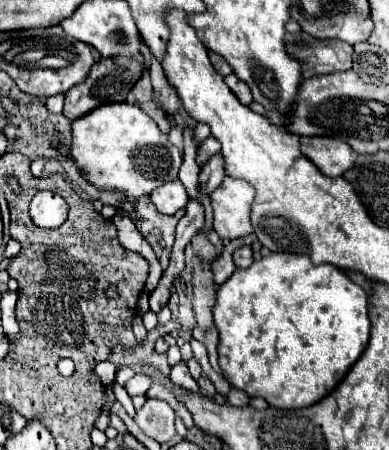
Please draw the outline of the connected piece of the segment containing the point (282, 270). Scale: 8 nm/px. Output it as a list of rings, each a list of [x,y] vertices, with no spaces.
[[[272,253],[268,257],[262,257],[260,261],[254,261],[246,269],[236,269],[232,277],[218,287],[218,303],[214,307],[214,321],[220,333],[218,341],[218,363],[226,375],[226,379],[246,391],[250,397],[264,397],[272,407],[278,409],[300,409],[318,403],[326,393],[330,393],[350,371],[350,367],[356,363],[356,359],[362,355],[362,351],[368,345],[370,337],[370,319],[368,319],[368,295],[366,291],[356,285],[342,269],[334,265],[314,265],[308,255],[294,255],[294,253]]]

